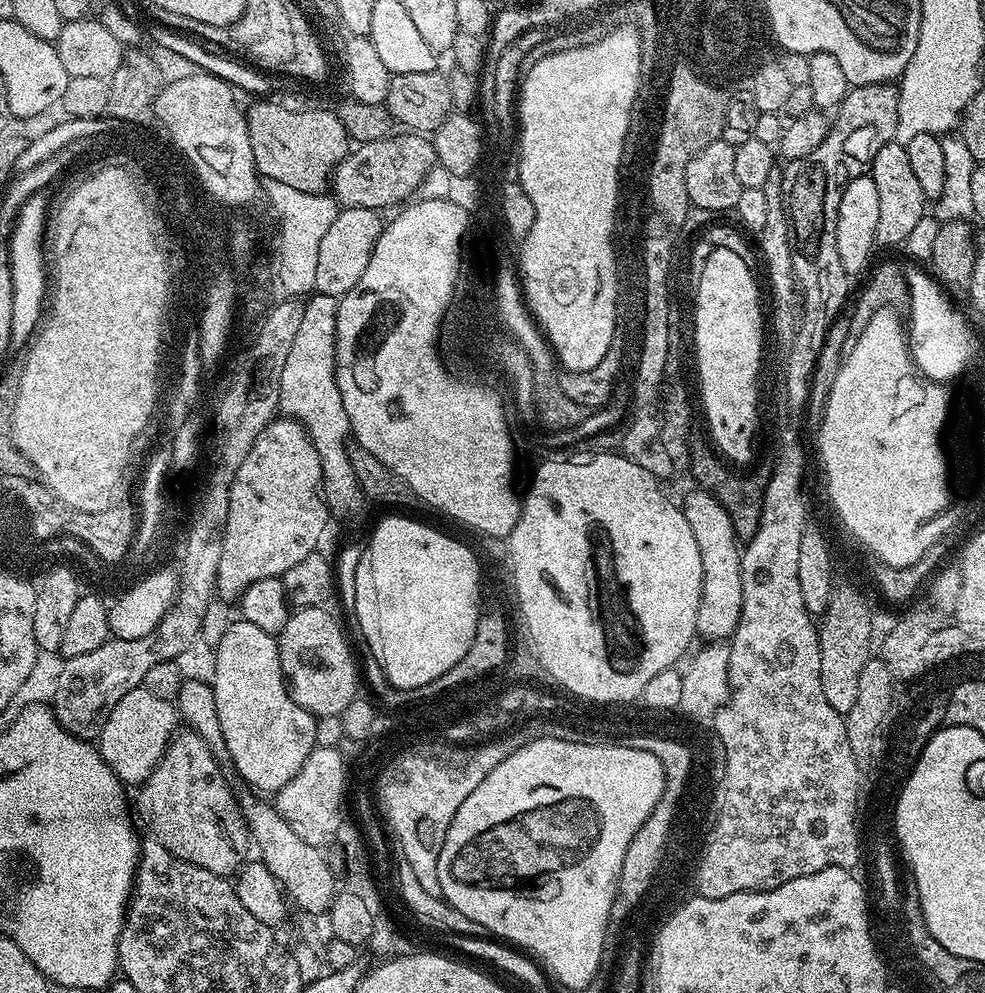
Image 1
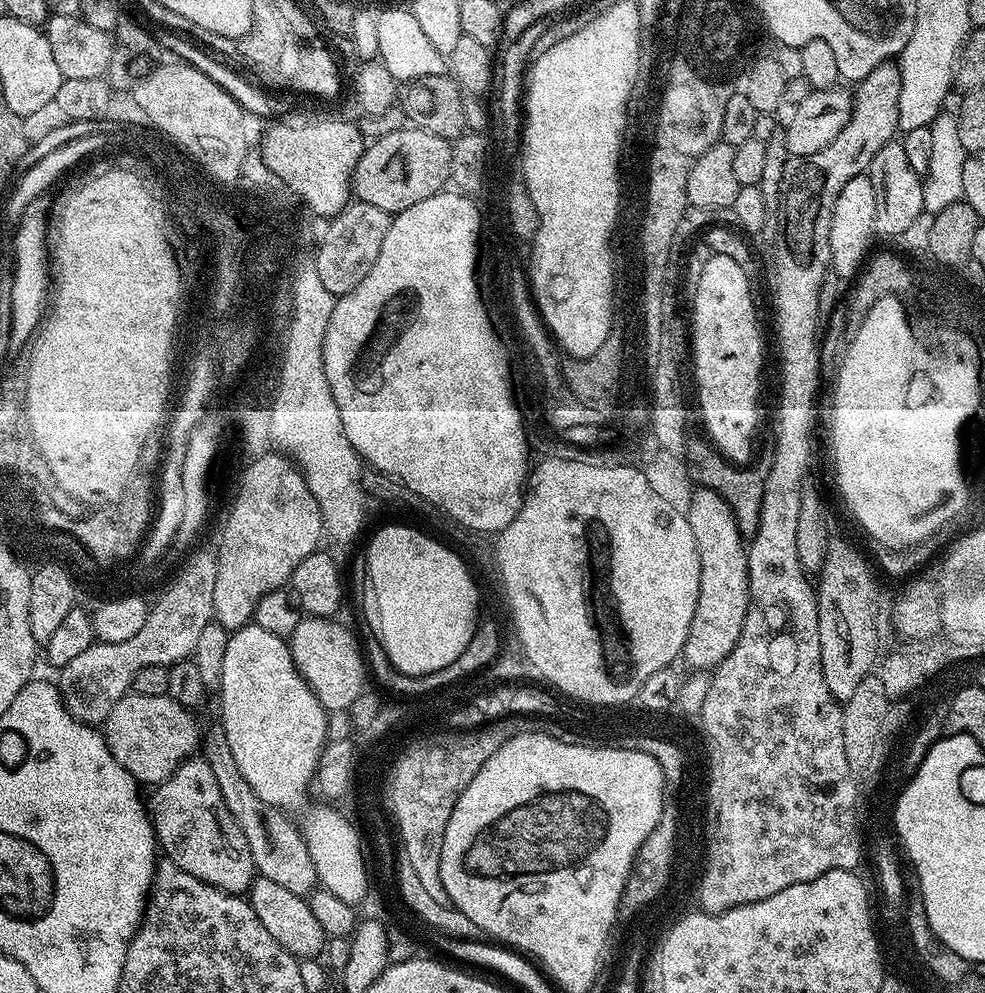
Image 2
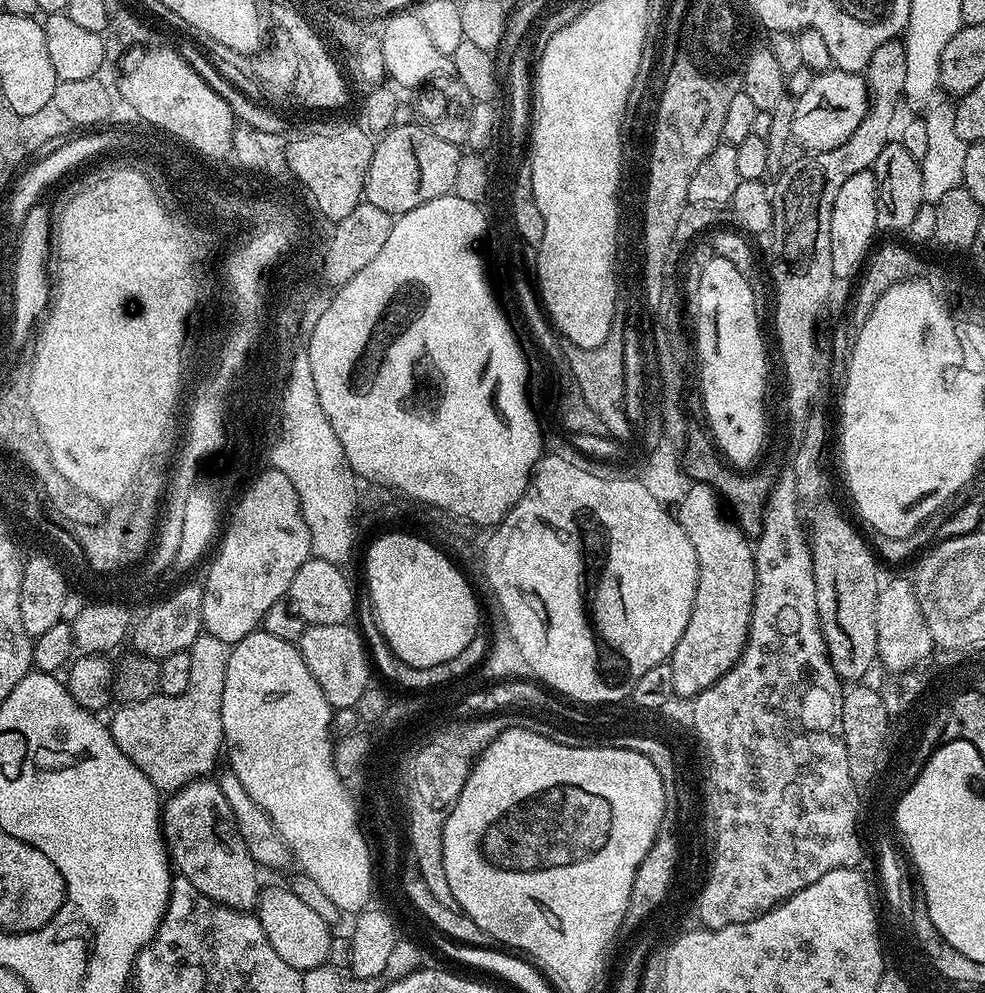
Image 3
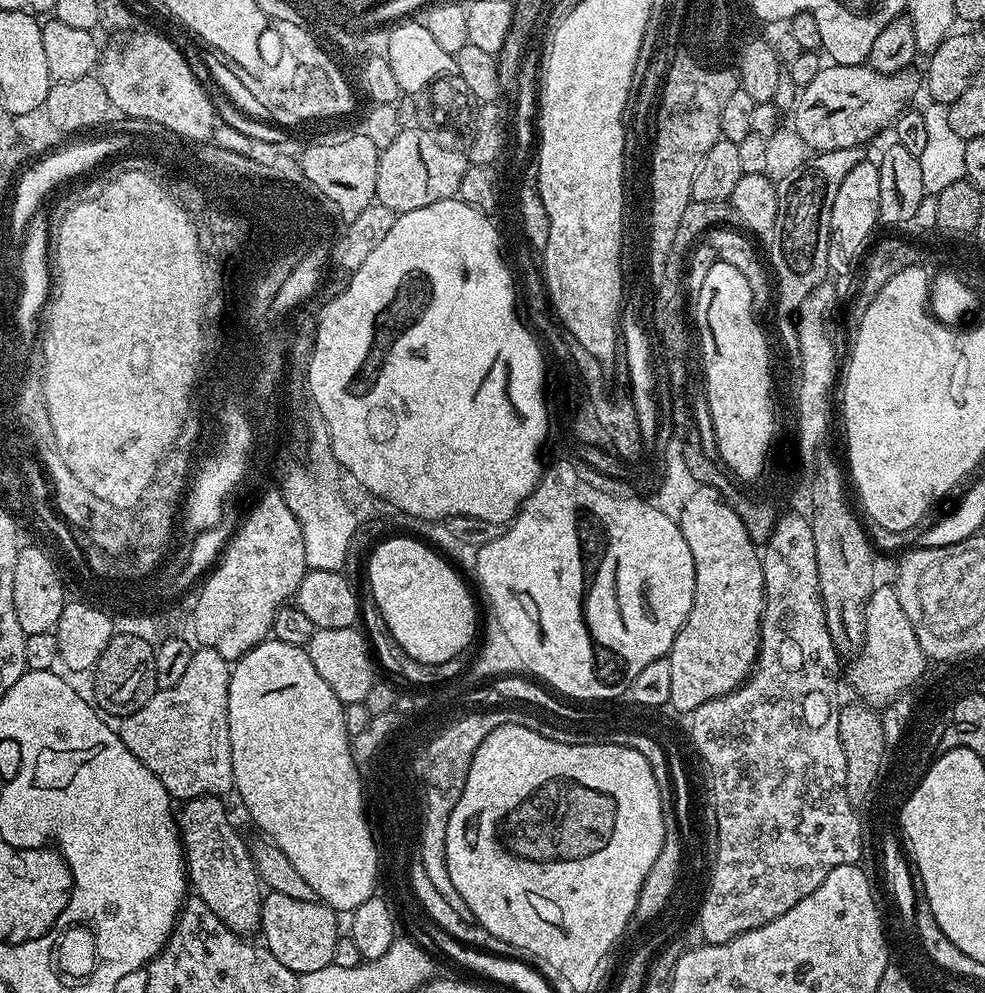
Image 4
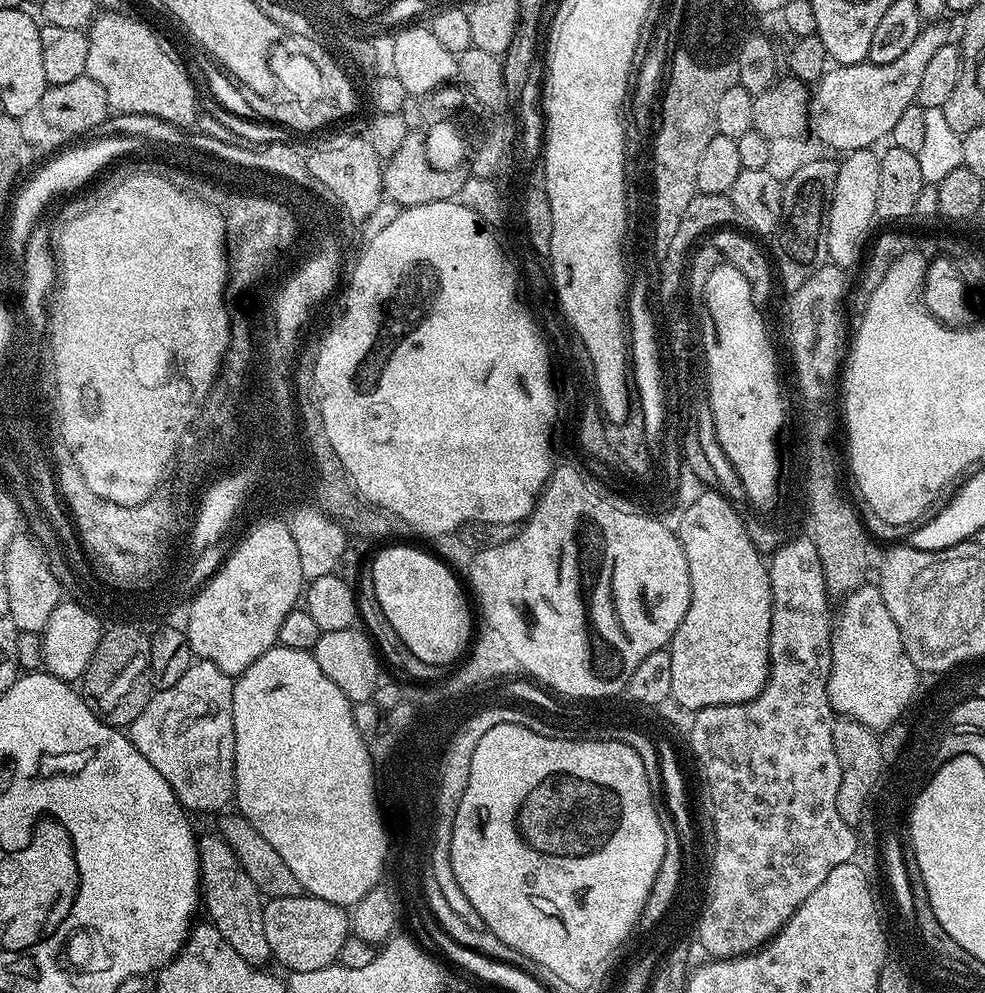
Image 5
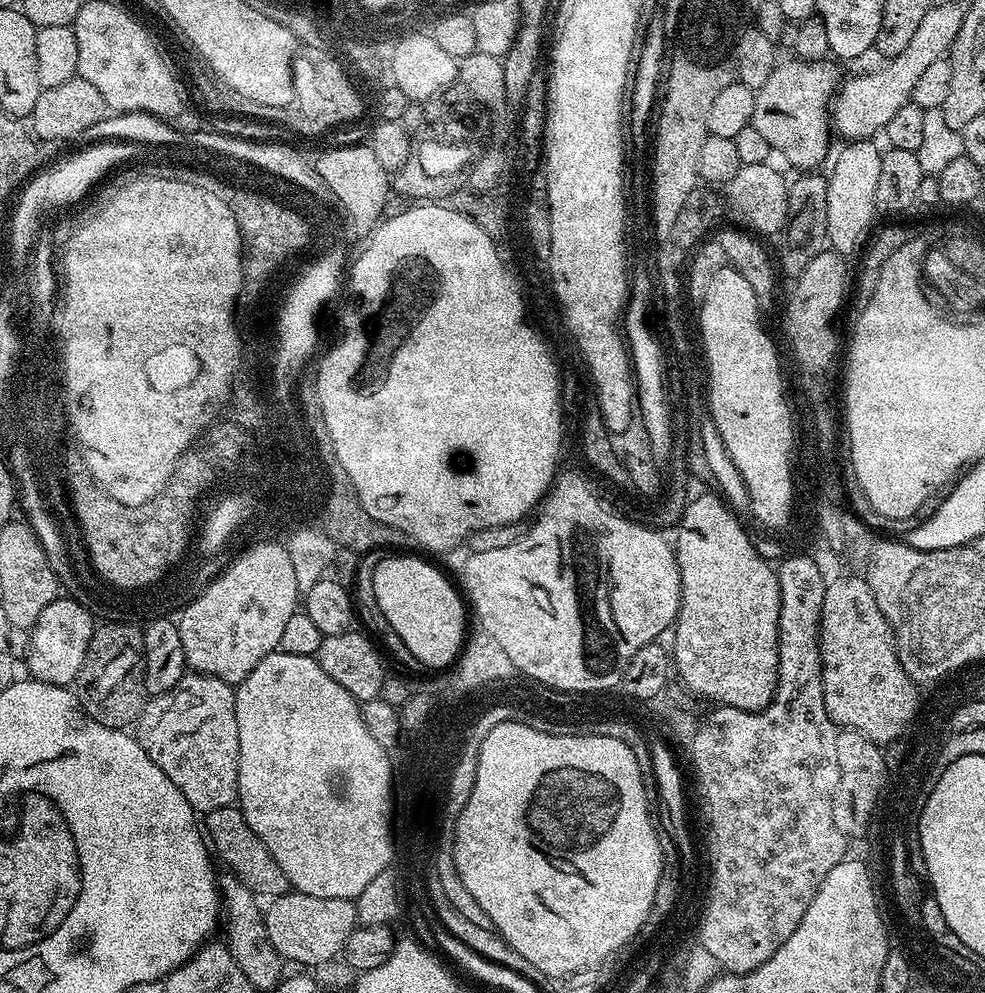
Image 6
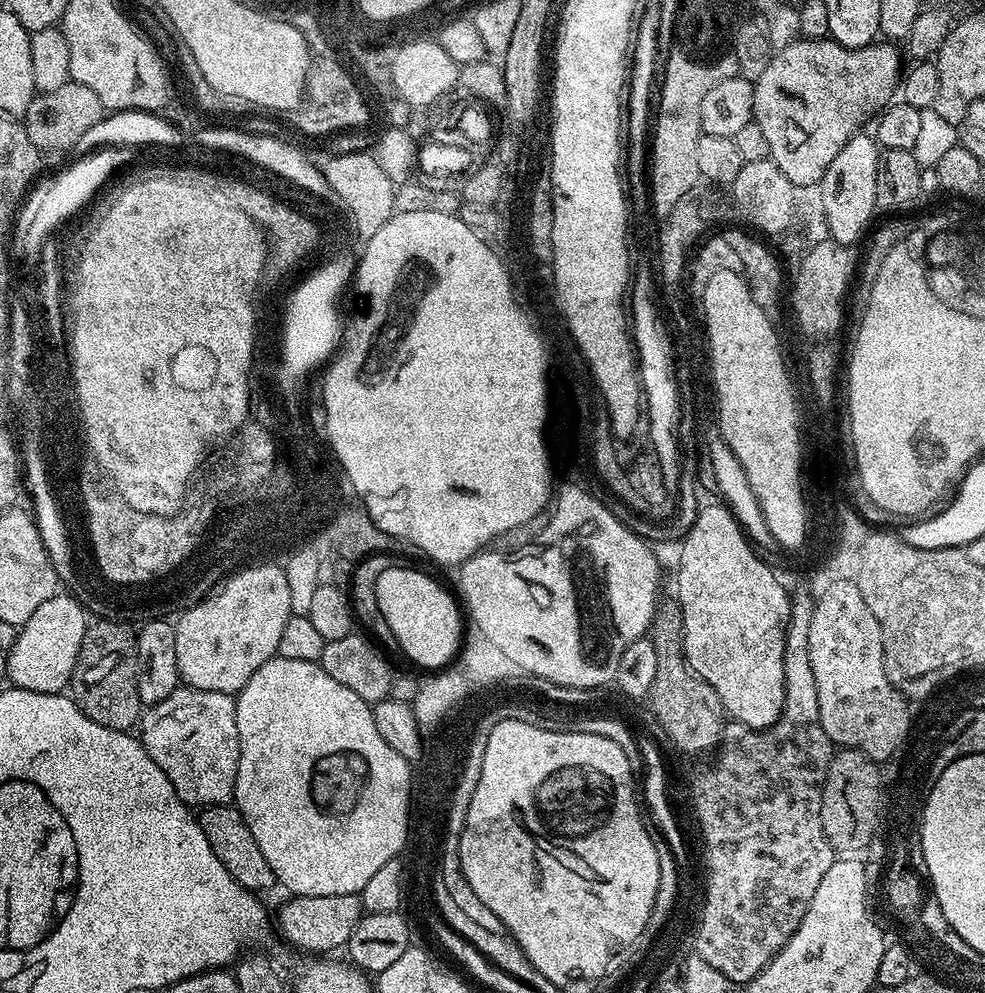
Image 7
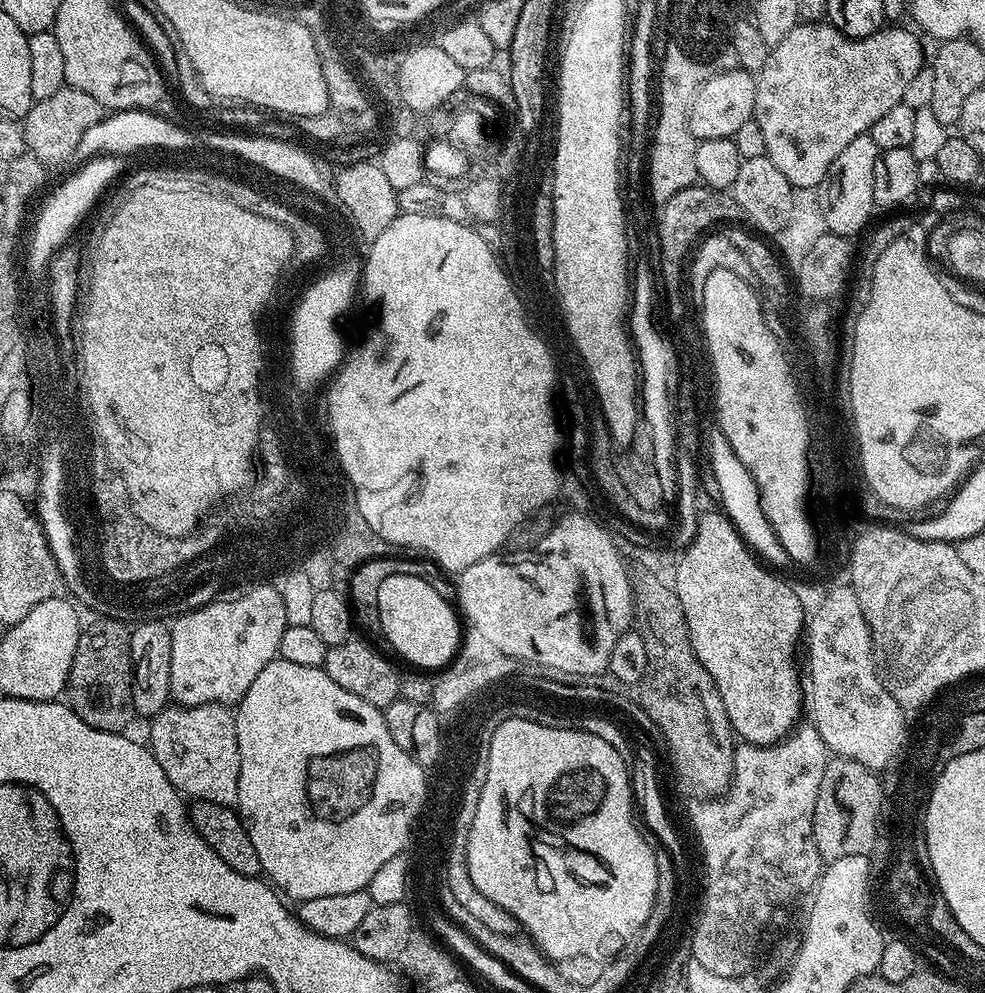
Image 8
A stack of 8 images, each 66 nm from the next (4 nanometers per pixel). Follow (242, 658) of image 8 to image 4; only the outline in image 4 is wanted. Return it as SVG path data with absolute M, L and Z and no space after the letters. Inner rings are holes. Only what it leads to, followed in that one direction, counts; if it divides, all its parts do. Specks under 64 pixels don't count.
M272 490L239 522L218 563L199 585L200 597L191 609L190 628L196 631L195 643L218 650L226 661L239 660L254 646L269 639L274 614L295 597L307 571L302 526L298 526L298 518L294 518L286 498L279 490Z

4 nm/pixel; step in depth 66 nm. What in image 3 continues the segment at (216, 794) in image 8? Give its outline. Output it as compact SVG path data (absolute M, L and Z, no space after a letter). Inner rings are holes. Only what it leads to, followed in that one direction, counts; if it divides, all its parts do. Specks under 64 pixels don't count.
M202 634L190 649L190 686L185 692L177 696L157 694L137 704L121 703L110 719L118 750L122 750L161 793L171 794L192 780L211 777L217 771L216 763L219 760L221 763L224 748L222 690L226 686L229 651L230 645L222 642L222 638Z

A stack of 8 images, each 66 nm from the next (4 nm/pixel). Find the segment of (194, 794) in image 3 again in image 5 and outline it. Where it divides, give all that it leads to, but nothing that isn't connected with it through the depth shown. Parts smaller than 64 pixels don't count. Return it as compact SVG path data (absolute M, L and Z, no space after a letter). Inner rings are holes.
M201 835L198 847L200 849L200 895L203 911L204 908L208 911L207 919L222 934L222 938L226 938L226 942L230 942L230 946L234 946L234 950L238 950L238 954L246 958L246 962L257 966L267 965L272 960L272 951L270 942L266 942L266 930L262 926L265 897L243 870L223 836Z

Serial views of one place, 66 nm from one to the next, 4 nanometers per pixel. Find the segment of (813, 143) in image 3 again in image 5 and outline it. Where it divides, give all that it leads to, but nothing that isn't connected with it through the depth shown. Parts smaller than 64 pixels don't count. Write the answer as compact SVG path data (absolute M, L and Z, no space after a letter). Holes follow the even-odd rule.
M928 22L921 27L918 38L910 45L910 50L902 54L902 58L897 58L895 62L885 64L841 64L832 66L825 71L819 80L815 81L814 91L808 101L808 128L816 131L816 136L828 148L833 148L839 154L847 154L854 150L872 148L880 139L891 137L894 126L903 112L911 104L917 103L916 95L918 86L922 82L922 74L926 66L930 63L930 58L934 58L937 50L942 50L944 44L949 43L950 36L940 22Z

